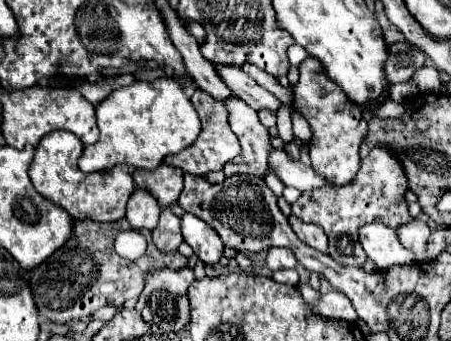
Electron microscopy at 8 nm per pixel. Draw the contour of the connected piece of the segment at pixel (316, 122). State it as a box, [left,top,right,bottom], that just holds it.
[293,57,367,187]

